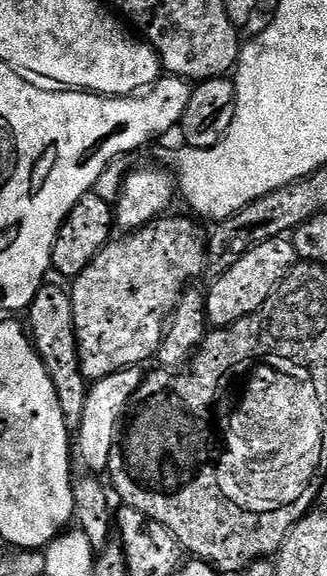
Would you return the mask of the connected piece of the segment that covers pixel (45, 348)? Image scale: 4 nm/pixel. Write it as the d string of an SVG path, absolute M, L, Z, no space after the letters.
M45 284L31 301L29 315L29 337L35 343L35 351L45 364L49 376L53 380L53 388L57 392L57 400L61 404L61 412L65 416L68 427L78 427L81 412L85 412L85 400L89 389L88 379L79 371L77 347L73 337L71 325L71 295L66 289L59 286Z

